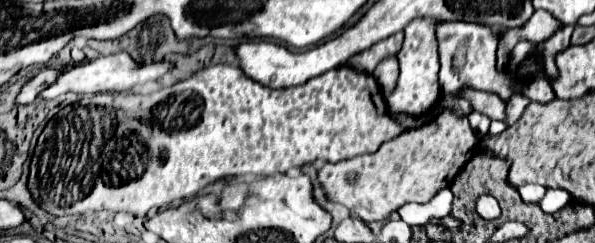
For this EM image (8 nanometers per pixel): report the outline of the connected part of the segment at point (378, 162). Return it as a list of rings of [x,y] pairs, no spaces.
[[[443,112],[441,116],[431,120],[429,124],[425,124],[421,128],[407,130],[399,138],[383,144],[375,154],[363,154],[363,156],[355,156],[351,160],[323,166],[319,170],[319,182],[323,184],[323,188],[327,190],[327,196],[333,202],[347,206],[349,212],[357,214],[363,222],[377,222],[377,220],[389,218],[391,212],[399,210],[407,202],[425,204],[439,190],[451,186],[457,172],[471,160],[471,154],[477,152],[477,148],[475,148],[477,144],[479,144],[479,136],[471,130],[467,118],[463,120],[463,118],[455,116],[453,112]]]

